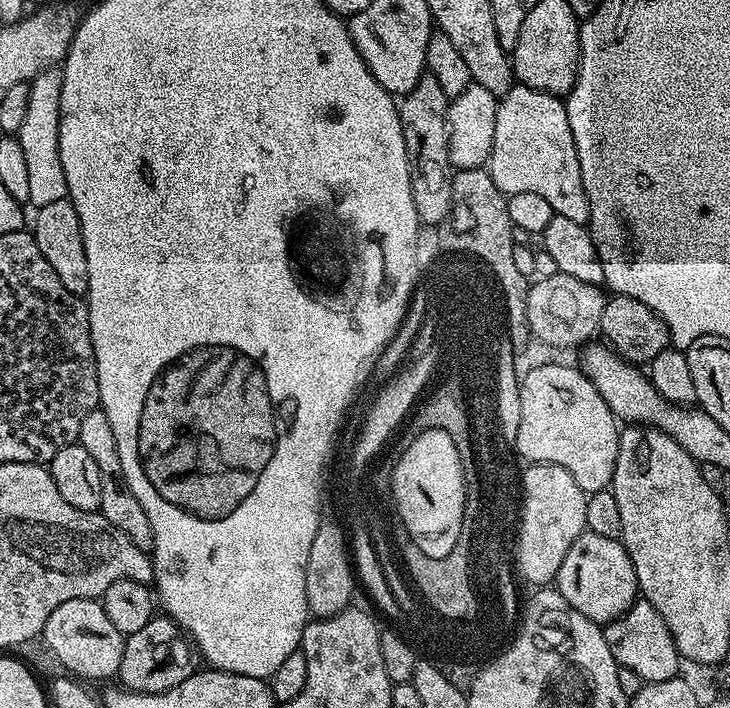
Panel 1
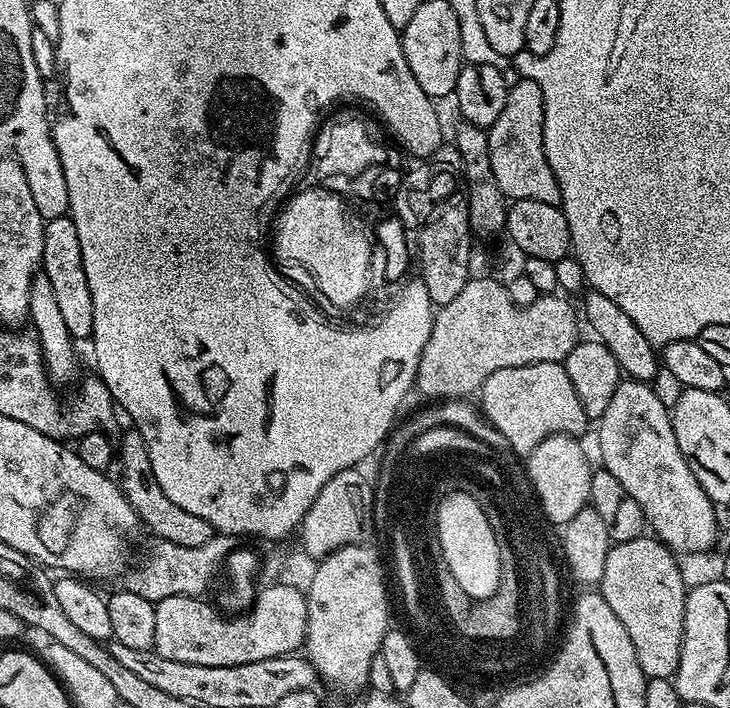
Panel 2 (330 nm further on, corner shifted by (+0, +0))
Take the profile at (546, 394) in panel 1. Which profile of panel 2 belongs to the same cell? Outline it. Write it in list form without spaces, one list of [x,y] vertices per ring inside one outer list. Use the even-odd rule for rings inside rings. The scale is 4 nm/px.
[[[538,362],[494,370],[480,387],[478,399],[484,420],[506,438],[507,447],[516,451],[515,455],[520,458],[527,458],[538,442],[551,436],[579,437],[580,431],[590,424],[563,363]]]

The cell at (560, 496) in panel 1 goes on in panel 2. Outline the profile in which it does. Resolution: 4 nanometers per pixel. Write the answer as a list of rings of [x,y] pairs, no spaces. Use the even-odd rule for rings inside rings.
[[[551,436],[542,442],[526,458],[526,473],[532,484],[540,509],[553,525],[563,526],[578,514],[578,510],[589,507],[590,478],[594,471],[588,465],[581,441],[574,436]]]

